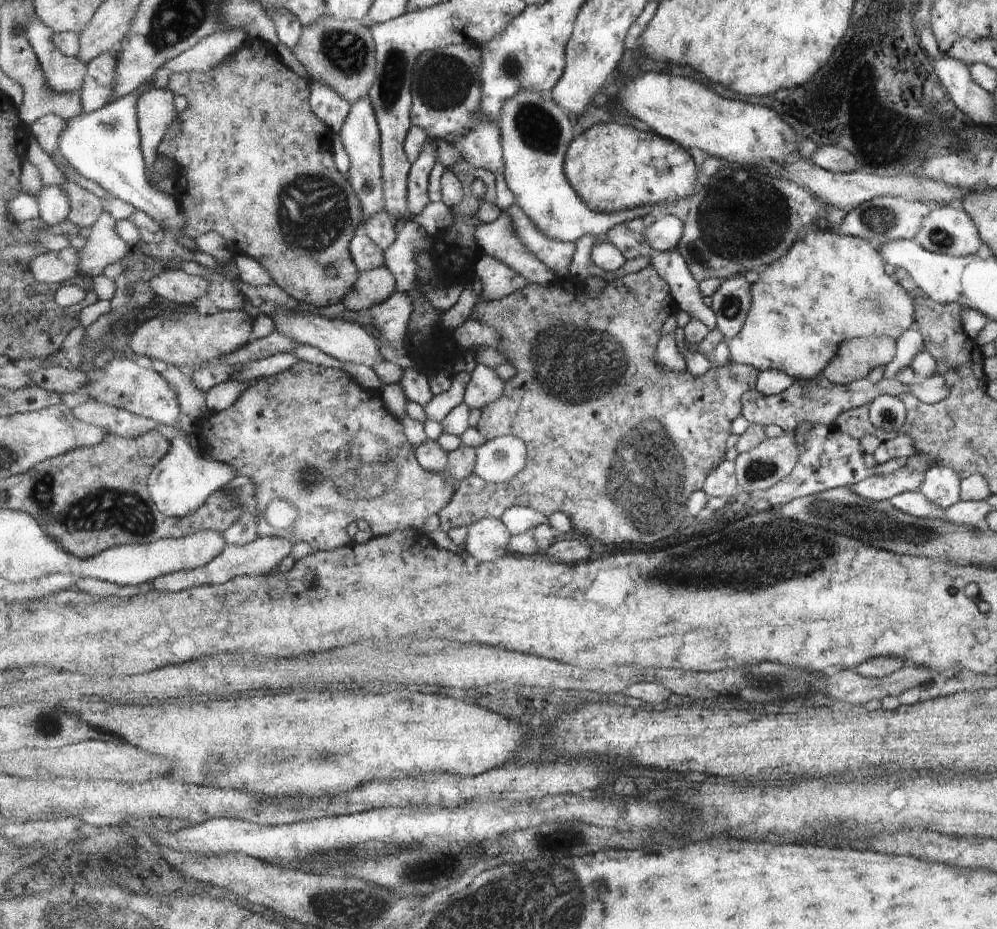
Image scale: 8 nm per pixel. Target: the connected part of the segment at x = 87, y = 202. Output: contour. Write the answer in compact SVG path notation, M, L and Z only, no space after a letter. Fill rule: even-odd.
M68 180L61 186L68 194L71 203L68 220L78 226L92 227L105 212L103 201L75 181Z

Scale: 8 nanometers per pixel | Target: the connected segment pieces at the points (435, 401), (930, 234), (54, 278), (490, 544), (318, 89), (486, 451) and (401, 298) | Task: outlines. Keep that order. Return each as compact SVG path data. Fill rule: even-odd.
M465 372L455 374L451 390L440 395L434 395L432 400L424 406L428 418L442 423L455 408L463 404L471 377L470 373Z
M932 206L921 224L913 240L926 251L964 257L975 255L981 246L977 229L963 209Z
M73 248L61 252L49 251L38 255L31 264L31 272L42 283L69 283L79 274L80 254Z
M483 519L469 528L465 552L481 558L481 562L493 562L509 554L513 534L501 519Z
M311 81L310 90L313 112L334 130L335 134L339 134L351 112L352 104L330 86L317 81Z
M503 435L486 441L485 444L476 447L476 465L474 472L481 475L481 478L490 483L504 483L509 482L515 478L529 461L529 452L526 442L515 435Z
M393 293L387 301L375 305L369 312L375 328L387 338L395 348L403 348L409 336L408 325L414 311L412 296L407 293Z

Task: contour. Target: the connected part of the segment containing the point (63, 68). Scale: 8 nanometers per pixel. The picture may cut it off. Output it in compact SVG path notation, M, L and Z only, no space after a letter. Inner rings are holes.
M36 14L30 16L26 28L29 42L44 68L45 83L60 93L79 93L88 76L88 66L79 57L66 55L54 41L54 30Z

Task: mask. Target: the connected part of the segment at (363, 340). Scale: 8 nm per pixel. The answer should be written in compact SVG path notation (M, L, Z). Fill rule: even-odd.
M279 310L274 313L274 321L279 332L290 336L293 340L300 342L301 345L317 347L328 355L335 357L344 363L355 363L358 365L367 365L375 368L383 360L387 361L382 353L382 346L378 339L374 338L361 325L351 321L322 318L313 316L313 313L302 311Z

